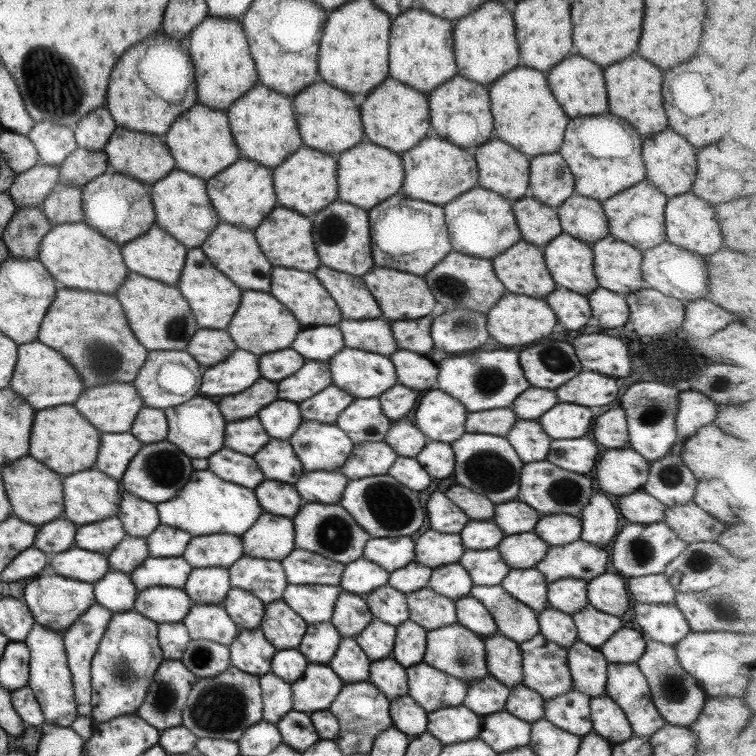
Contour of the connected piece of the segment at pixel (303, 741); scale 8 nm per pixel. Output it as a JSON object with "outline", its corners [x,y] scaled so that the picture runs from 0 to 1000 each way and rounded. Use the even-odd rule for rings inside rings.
{"outline":[[[388,938],[362,959],[372,972],[372,981],[396,996],[401,996],[422,978],[407,944]]]}

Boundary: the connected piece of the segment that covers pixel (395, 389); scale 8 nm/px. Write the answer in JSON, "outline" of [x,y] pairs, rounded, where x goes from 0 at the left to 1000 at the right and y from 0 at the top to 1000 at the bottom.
{"outline":[[[522,507],[500,524],[505,548],[516,557],[536,553],[552,532],[552,517]]]}

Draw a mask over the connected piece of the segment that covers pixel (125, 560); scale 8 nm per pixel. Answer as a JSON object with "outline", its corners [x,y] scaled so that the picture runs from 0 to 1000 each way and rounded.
{"outline":[[[165,708],[140,735],[146,754],[171,759],[196,737],[196,724],[190,712]]]}

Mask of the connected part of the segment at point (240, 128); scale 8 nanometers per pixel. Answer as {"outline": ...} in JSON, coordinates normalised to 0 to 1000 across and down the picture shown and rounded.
{"outline":[[[343,108],[311,131],[299,152],[306,180],[319,209],[343,216],[348,221],[364,222],[401,193],[386,148],[385,128],[364,122]]]}

